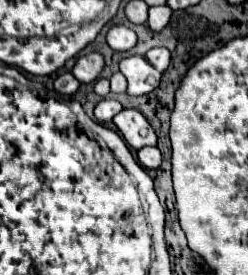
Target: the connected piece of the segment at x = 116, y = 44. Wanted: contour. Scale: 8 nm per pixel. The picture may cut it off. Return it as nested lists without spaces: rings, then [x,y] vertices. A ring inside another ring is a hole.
[[[111,26],[109,32],[107,32],[107,44],[113,50],[119,50],[119,52],[131,50],[135,46],[135,42],[137,42],[137,36],[127,26]]]

